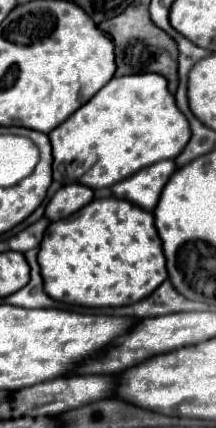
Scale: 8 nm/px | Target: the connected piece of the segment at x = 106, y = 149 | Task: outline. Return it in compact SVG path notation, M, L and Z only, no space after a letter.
M159 73L125 75L113 77L97 95L93 95L87 105L77 109L65 123L49 133L53 145L53 179L67 183L89 185L91 189L111 187L113 183L137 173L163 159L175 159L177 153L189 143L189 121L177 109L171 91L167 89L167 79Z

